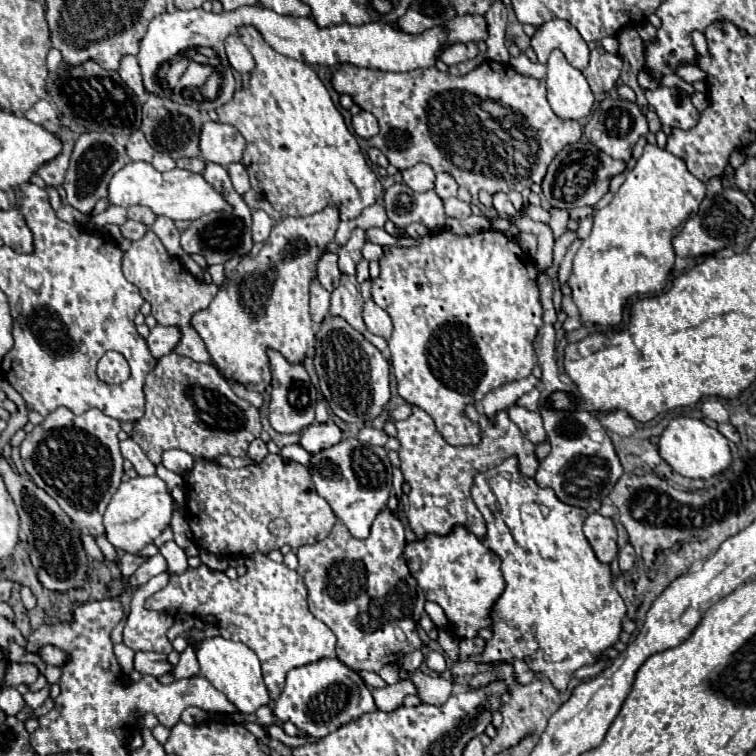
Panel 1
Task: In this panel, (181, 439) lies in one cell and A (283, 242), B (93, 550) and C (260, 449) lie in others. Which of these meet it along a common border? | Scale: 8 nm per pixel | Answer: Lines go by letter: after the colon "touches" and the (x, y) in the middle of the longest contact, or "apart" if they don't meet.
A: touches (217, 370)
B: apart
C: touches (250, 443)

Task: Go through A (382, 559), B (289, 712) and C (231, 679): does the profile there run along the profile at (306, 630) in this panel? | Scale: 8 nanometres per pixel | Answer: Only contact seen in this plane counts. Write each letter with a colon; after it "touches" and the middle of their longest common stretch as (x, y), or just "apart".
A: touches (314, 615)
B: touches (300, 666)
C: touches (258, 659)

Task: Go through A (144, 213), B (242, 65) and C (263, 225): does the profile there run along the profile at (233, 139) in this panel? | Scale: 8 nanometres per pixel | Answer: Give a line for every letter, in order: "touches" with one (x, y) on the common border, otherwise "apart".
A: apart
B: apart
C: apart

